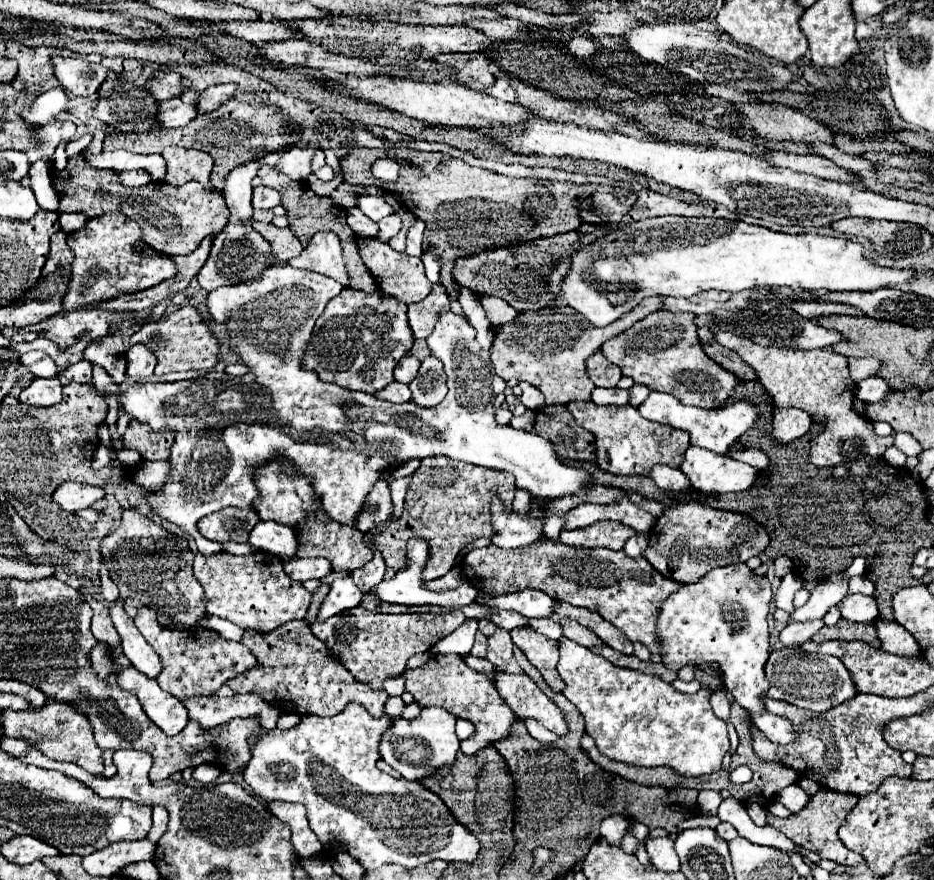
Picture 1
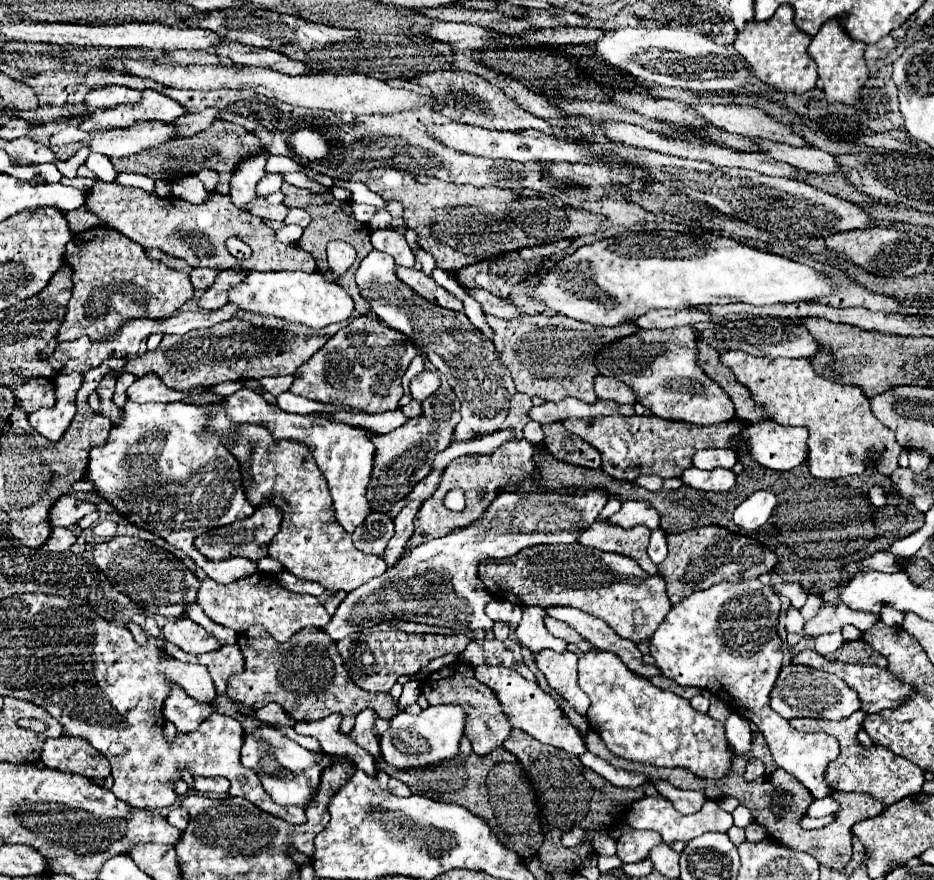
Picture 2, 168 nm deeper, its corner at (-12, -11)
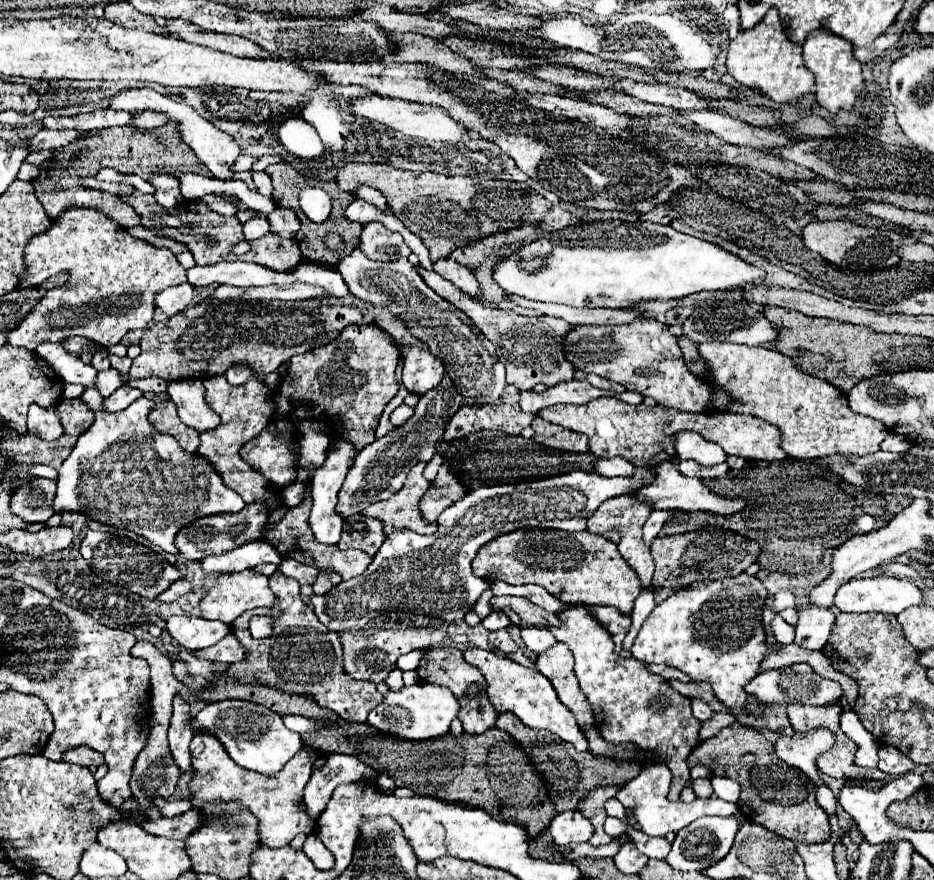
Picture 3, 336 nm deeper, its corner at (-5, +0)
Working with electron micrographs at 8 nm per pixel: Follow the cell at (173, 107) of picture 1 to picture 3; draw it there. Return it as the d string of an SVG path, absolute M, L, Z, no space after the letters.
M41 129L35 137L29 139L29 149L31 151L41 151L41 149L61 149L77 139L87 137L89 131L79 131L79 129Z

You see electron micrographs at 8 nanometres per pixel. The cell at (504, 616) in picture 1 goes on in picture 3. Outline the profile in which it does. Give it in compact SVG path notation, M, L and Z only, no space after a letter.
M523 627L521 629L521 639L535 653L541 653L541 651L545 651L551 645L557 643L553 633L549 629L545 629L545 627Z

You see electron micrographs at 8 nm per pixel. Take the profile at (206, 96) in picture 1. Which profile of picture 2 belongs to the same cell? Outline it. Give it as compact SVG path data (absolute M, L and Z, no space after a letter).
M206 108L198 114L184 114L178 120L174 120L176 124L176 136L192 136L194 132L200 132L202 128L210 126L216 118L216 108Z

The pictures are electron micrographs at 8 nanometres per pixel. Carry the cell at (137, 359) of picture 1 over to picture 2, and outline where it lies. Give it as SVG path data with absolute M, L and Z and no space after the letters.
M148 374L140 380L136 380L130 388L128 388L128 400L144 404L144 402L180 402L190 395L202 394L206 392L204 388L196 388L189 392L180 392L170 390L162 384L162 380L154 374Z

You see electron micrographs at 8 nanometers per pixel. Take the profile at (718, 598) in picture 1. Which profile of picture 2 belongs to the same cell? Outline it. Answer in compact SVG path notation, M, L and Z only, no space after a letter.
M760 580L722 582L694 592L674 604L650 638L650 656L664 676L680 686L696 686L724 700L732 712L752 722L768 742L774 762L800 780L814 798L832 796L824 772L840 756L840 744L824 732L804 734L770 708L770 690L782 668L782 642L778 638L780 598Z

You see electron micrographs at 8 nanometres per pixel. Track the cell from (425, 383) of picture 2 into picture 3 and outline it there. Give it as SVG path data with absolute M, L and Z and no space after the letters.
M399 347L401 357L405 359L403 365L403 385L407 387L409 393L425 393L433 389L441 377L445 375L443 363L429 353L427 349L417 349L417 347Z

